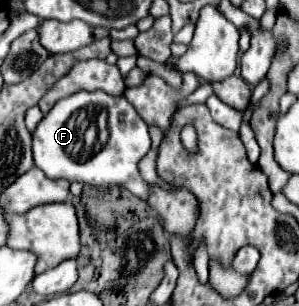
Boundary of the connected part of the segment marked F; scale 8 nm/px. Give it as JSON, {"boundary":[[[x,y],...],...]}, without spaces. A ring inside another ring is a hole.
{"boundary":[[[79,91],[73,93],[53,105],[53,109],[39,121],[37,129],[31,133],[33,137],[33,161],[35,165],[51,179],[67,179],[67,181],[83,181],[95,187],[125,187],[133,195],[147,199],[149,185],[139,177],[137,163],[145,157],[151,147],[151,135],[147,123],[137,115],[137,111],[127,103],[127,99],[111,97],[103,91]]]}

